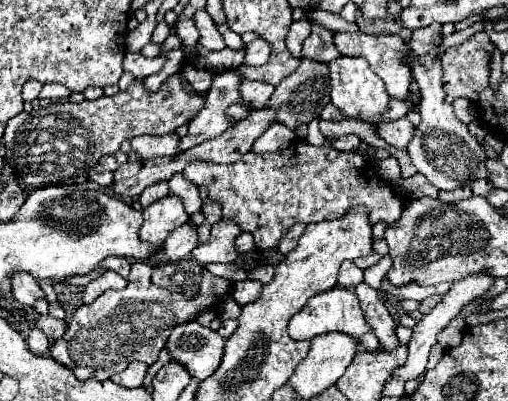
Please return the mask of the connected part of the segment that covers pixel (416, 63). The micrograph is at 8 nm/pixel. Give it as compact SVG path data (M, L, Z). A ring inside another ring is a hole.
M429 25L413 31L413 39L409 43L409 49L413 51L411 57L411 71L415 81L419 83L421 91L421 123L415 131L415 137L411 145L407 147L413 165L421 175L427 177L429 183L433 183L441 191L453 191L457 187L469 185L477 179L489 179L487 171L487 155L483 147L479 145L477 137L469 133L469 129L453 115L453 107L445 101L443 85L441 85L441 63L437 59L437 49L433 49L433 39L441 33L441 25Z

